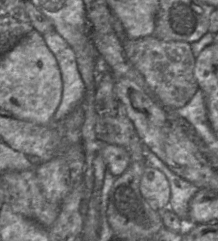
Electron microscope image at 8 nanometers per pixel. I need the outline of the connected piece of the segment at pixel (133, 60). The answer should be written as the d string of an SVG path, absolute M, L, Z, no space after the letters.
M154 35L137 39L125 38L122 47L130 63L143 75L153 97L165 108L185 106L199 90L194 77L196 57L191 46L183 41L163 41Z

